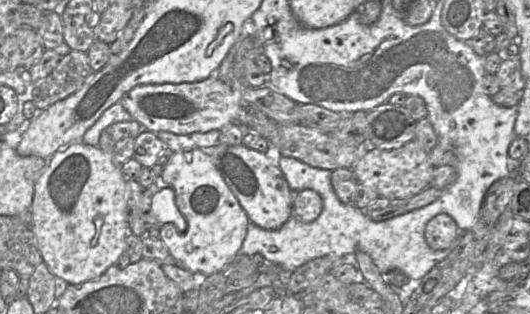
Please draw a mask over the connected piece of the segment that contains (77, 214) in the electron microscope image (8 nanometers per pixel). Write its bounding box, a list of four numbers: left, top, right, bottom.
[31,141,129,285]

